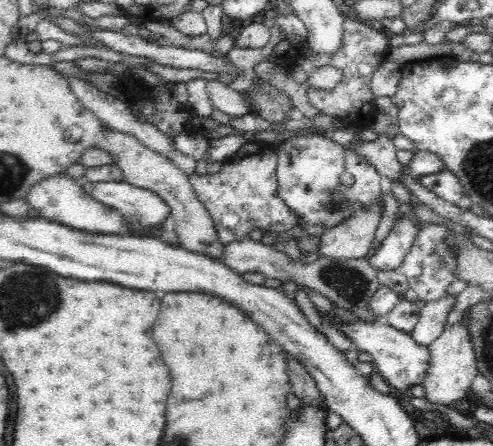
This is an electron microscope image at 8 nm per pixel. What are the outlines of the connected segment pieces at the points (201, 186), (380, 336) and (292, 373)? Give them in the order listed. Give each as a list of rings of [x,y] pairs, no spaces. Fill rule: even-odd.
[[[266,141],[248,142],[222,162],[219,172],[212,175],[194,172],[188,176],[197,198],[214,221],[222,245],[246,237],[254,228],[280,233],[300,224],[300,217],[276,196],[276,164],[276,145]]]
[[[330,314],[328,319],[334,319],[336,327],[342,329],[348,335],[350,343],[356,346],[358,352],[362,351],[370,354],[373,358],[372,364],[375,371],[379,372],[384,382],[396,394],[424,382],[424,376],[426,376],[426,370],[429,366],[428,360],[430,360],[429,347],[418,345],[410,333],[398,330],[392,325],[381,321],[364,322],[363,320],[357,320],[344,324],[344,322],[337,321],[333,314]]]
[[[288,356],[287,373],[291,384],[291,392],[298,397],[302,403],[311,406],[324,406],[325,401],[318,390],[315,380],[310,373],[304,369],[298,359]]]

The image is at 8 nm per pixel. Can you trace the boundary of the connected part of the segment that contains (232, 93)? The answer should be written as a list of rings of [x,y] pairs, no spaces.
[[[215,80],[207,81],[208,94],[214,109],[233,118],[244,116],[250,112],[248,103],[240,96],[240,92]]]

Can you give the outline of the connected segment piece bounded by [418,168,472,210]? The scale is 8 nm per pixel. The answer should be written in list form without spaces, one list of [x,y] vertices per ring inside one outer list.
[[[446,168],[431,175],[418,177],[418,183],[436,193],[439,198],[454,204],[457,208],[463,210],[471,208],[471,199],[464,190],[460,179]]]

